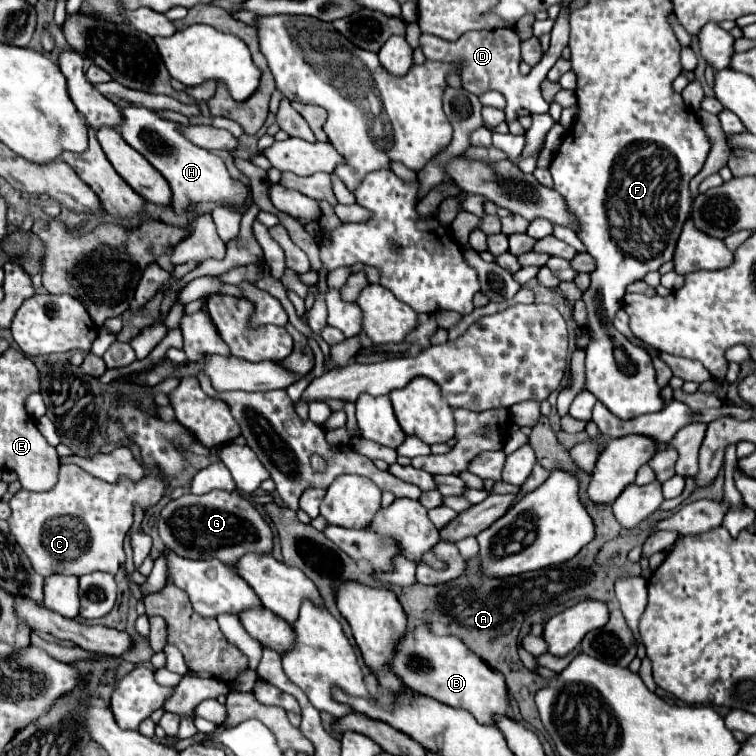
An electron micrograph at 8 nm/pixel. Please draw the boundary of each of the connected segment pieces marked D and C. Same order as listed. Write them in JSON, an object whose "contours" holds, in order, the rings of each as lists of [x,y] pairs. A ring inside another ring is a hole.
{"contours":[[[[561,11],[561,15],[557,17],[555,27],[551,31],[551,47],[547,49],[543,61],[527,77],[521,77],[521,73],[519,73],[519,64],[522,61],[521,39],[512,28],[469,31],[453,43],[443,41],[435,35],[421,35],[421,49],[423,49],[423,55],[429,61],[445,61],[445,63],[461,65],[459,75],[461,75],[463,89],[467,89],[475,95],[483,95],[485,91],[491,91],[491,89],[503,93],[505,99],[507,99],[507,107],[505,107],[507,121],[515,121],[519,109],[529,109],[531,113],[549,113],[549,103],[541,97],[539,85],[547,77],[547,71],[561,57],[561,51],[567,45],[567,41],[569,41],[569,13]]],[[[61,465],[59,481],[51,491],[33,493],[21,489],[9,501],[11,505],[11,533],[19,547],[31,559],[33,569],[43,575],[75,575],[81,577],[93,571],[117,573],[125,563],[123,539],[133,525],[133,509],[139,505],[143,511],[151,509],[167,493],[169,483],[149,473],[141,481],[121,477],[117,483],[95,479],[77,465]]]]}

